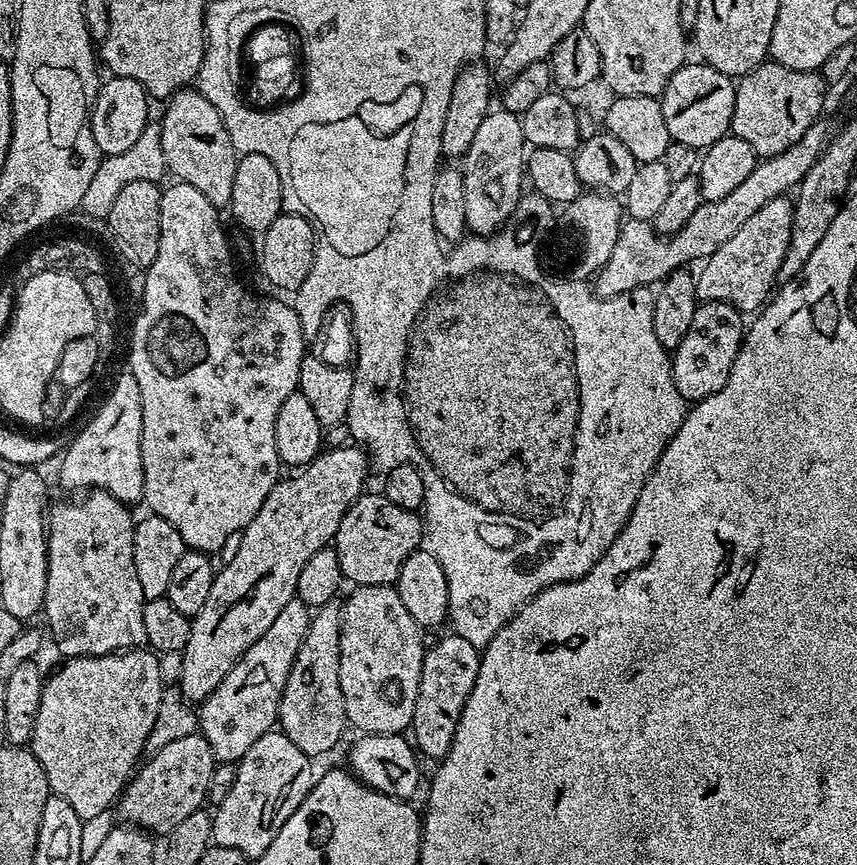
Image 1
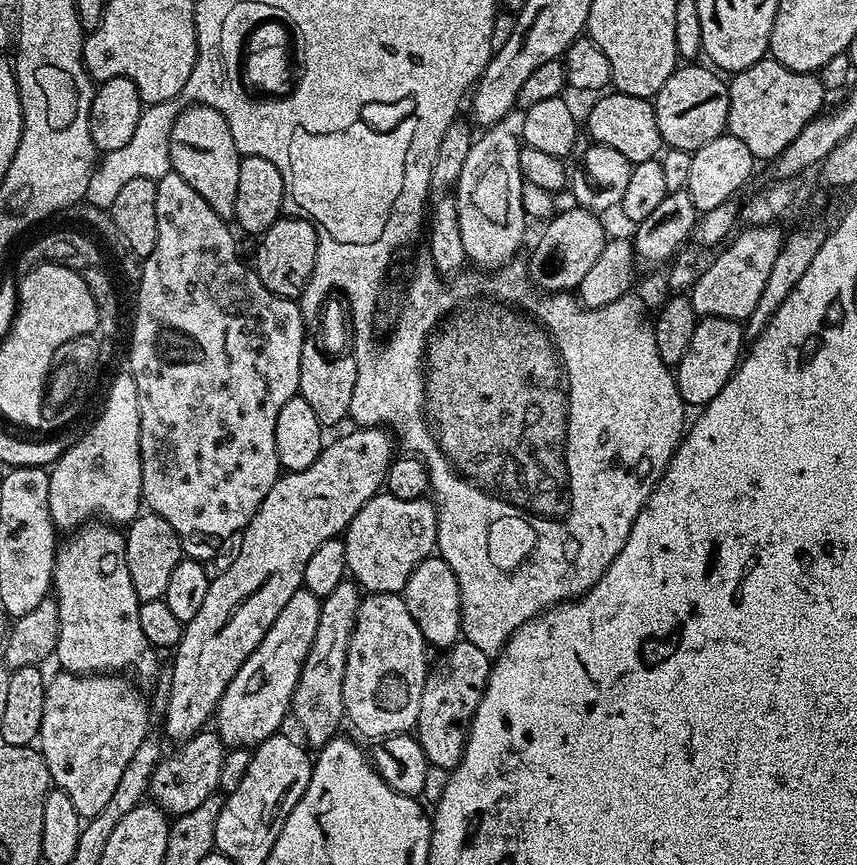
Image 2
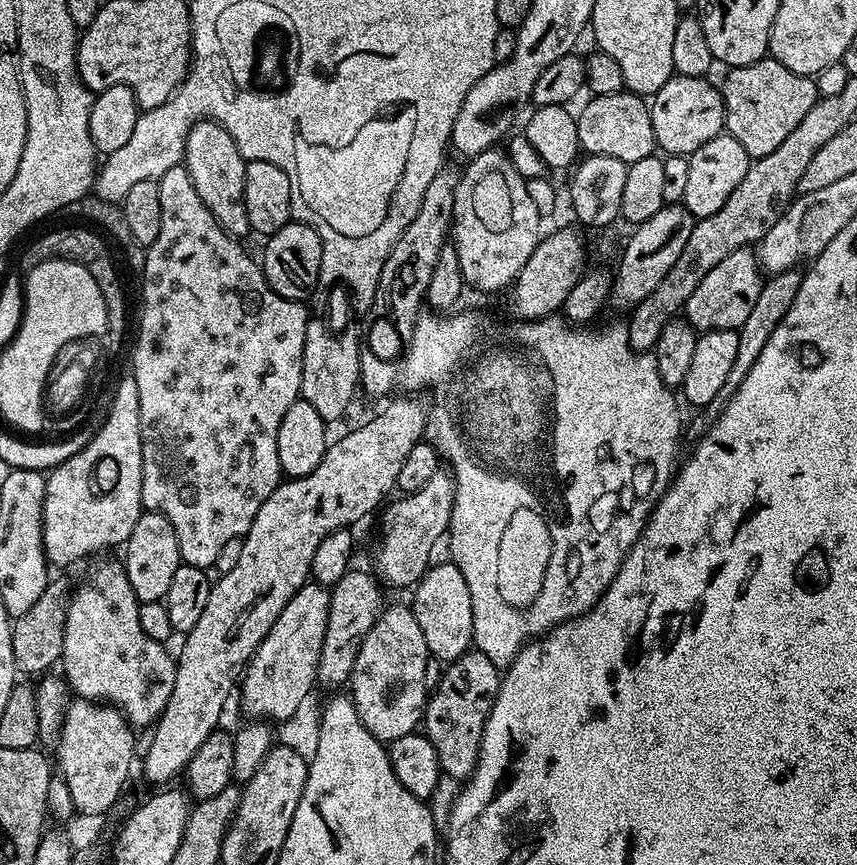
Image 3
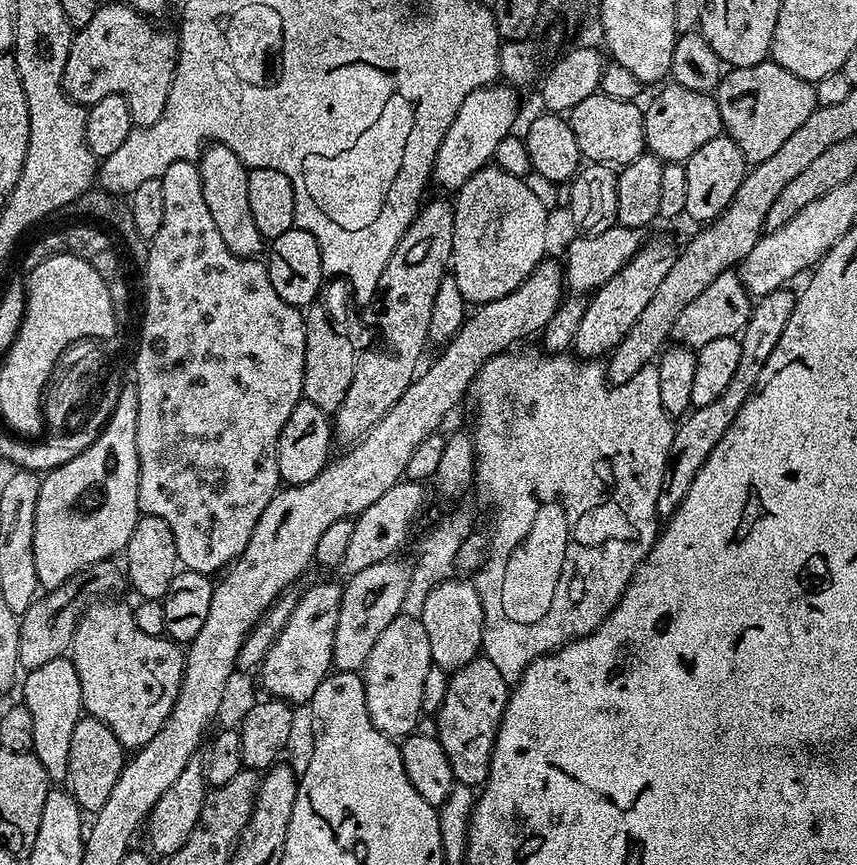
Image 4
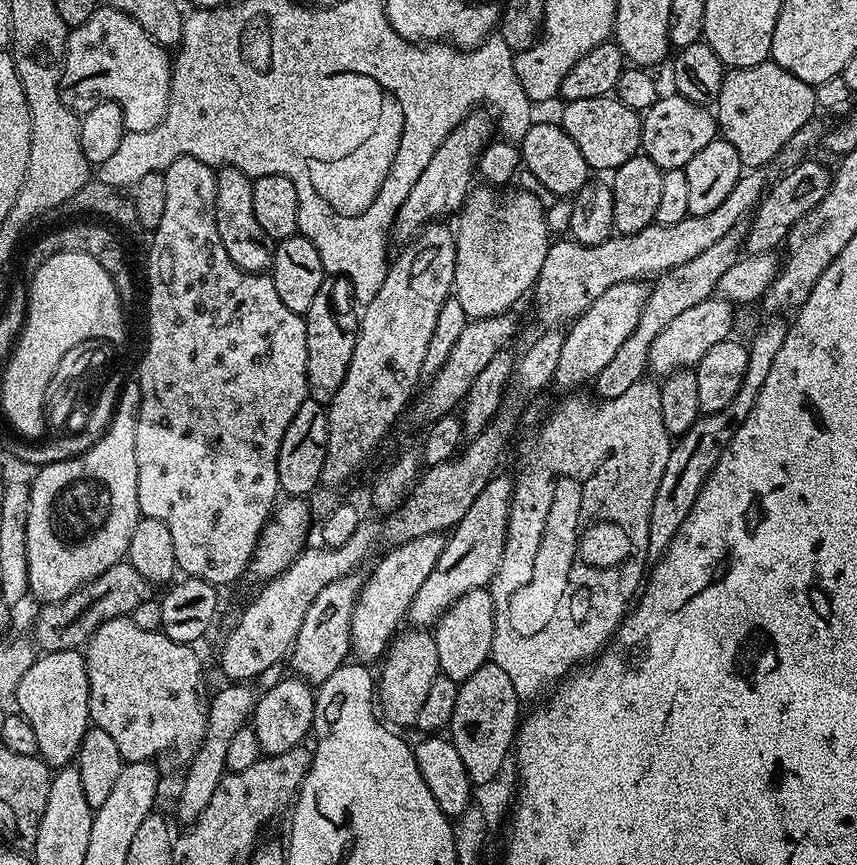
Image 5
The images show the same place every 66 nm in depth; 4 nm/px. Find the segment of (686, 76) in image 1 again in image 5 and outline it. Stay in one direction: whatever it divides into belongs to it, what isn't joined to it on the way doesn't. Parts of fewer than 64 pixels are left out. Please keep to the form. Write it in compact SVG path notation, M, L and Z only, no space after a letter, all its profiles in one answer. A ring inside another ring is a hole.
M679 94L671 95L661 95L649 106L647 112L643 113L640 121L640 147L643 155L665 170L684 169L690 158L694 158L698 150L702 150L702 146L710 146L710 142L718 136L715 115L705 105L695 104Z

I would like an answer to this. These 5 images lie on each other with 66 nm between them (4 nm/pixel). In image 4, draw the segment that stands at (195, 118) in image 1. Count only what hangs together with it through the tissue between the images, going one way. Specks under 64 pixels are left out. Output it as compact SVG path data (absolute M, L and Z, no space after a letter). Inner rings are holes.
M209 143L200 154L198 161L202 178L202 198L206 198L206 207L210 209L210 218L222 234L222 242L234 255L256 258L265 251L264 235L254 226L254 214L250 214L250 194L248 193L249 169L225 144Z

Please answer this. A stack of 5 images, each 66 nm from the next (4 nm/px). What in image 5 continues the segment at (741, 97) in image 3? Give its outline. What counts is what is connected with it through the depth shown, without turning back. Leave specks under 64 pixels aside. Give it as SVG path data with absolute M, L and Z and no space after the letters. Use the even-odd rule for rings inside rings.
M771 62L749 68L728 68L721 92L714 101L719 135L738 150L740 163L748 170L771 165L786 142L809 124L817 112L815 87Z

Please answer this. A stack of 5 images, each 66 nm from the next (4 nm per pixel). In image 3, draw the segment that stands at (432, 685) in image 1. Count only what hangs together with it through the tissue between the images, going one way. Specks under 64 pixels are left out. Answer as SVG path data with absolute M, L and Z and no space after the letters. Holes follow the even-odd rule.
M469 650L441 671L439 682L431 689L424 705L422 732L434 746L440 771L447 779L449 776L464 782L472 775L476 756L480 753L484 723L496 700L501 679L501 669L496 668L486 654Z

